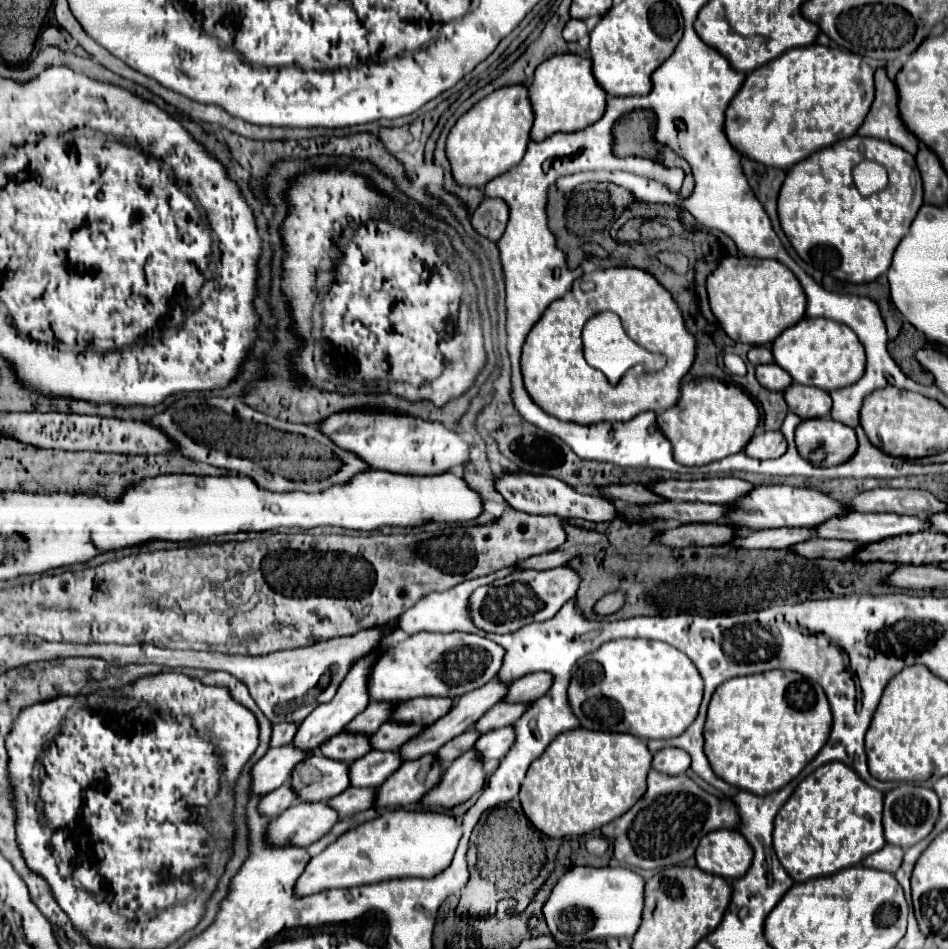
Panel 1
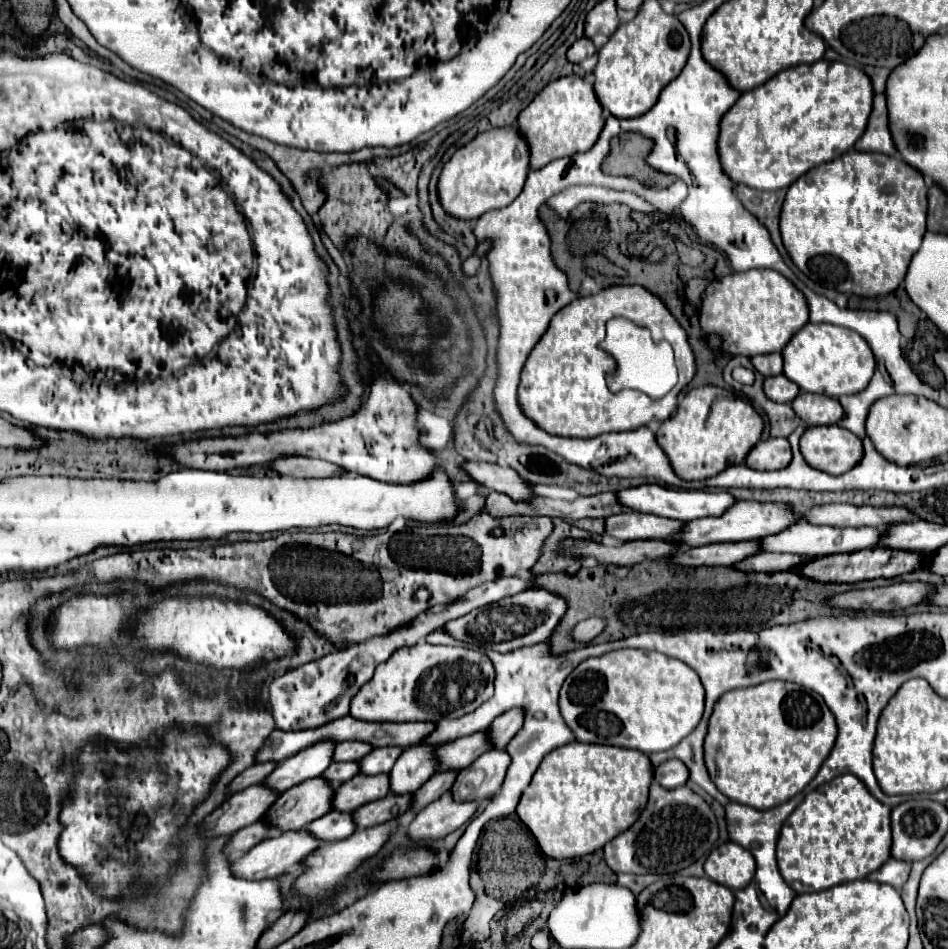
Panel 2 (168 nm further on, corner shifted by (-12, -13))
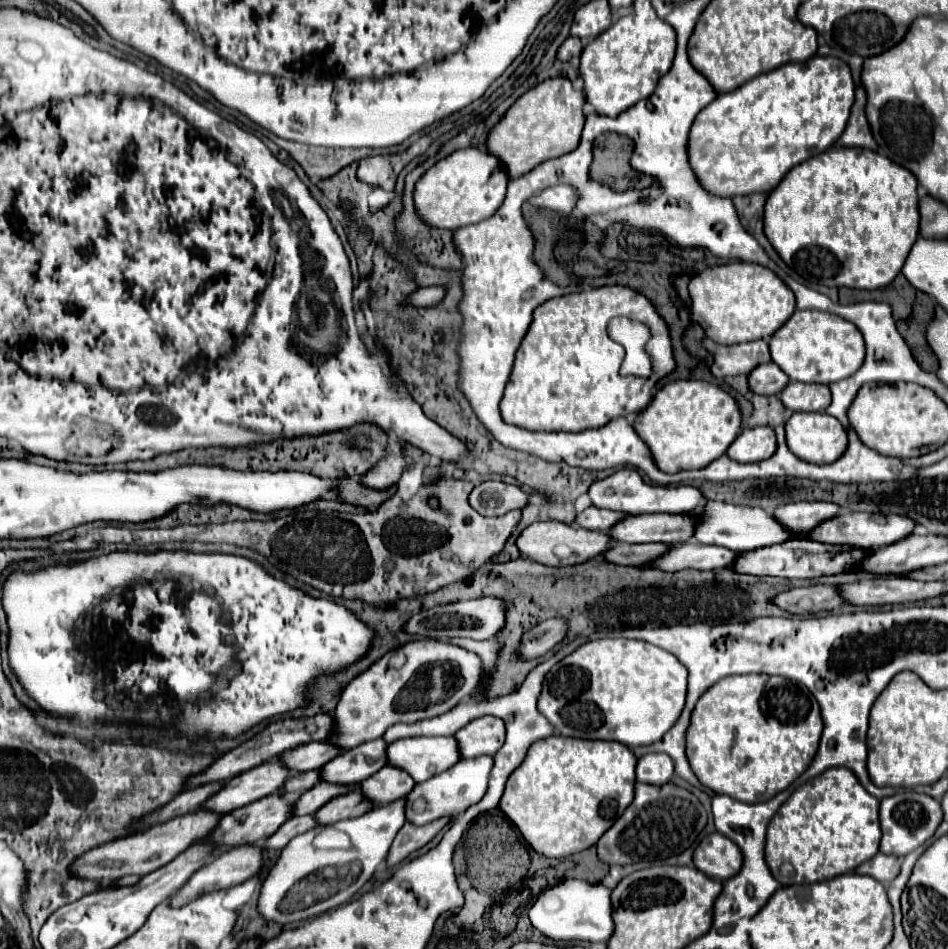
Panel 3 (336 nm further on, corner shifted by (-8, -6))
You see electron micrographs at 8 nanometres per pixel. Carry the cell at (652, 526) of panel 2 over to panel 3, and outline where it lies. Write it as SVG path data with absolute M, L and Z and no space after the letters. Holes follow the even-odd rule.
M590 506L576 516L572 526L580 526L580 528L586 528L586 530L596 530L596 532L608 532L610 526L616 524L620 518L626 518L626 514L612 512L612 510L600 510L600 508Z

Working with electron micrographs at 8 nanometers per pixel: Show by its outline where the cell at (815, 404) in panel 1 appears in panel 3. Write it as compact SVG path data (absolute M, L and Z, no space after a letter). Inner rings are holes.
M790 382L780 392L780 400L794 412L824 412L830 404L830 388L826 384Z

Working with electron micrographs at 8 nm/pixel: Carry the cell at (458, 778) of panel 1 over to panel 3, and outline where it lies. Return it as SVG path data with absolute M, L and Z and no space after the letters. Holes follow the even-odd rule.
M448 818L434 820L426 826L412 826L410 822L406 822L402 826L402 830L396 834L396 838L392 842L392 848L388 852L388 858L386 858L388 868L400 864L410 852L414 852L414 850L422 848L424 844L428 844L446 824L448 824Z

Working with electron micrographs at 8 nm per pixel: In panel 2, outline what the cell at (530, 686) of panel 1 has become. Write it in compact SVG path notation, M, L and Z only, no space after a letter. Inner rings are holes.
M510 709L494 719L494 723L488 727L488 735L496 749L504 749L508 741L520 731L520 725L524 725L524 709Z

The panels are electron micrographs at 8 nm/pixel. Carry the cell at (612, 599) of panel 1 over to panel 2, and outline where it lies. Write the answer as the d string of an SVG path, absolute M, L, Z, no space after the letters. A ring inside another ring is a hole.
M590 617L586 621L582 621L580 625L576 625L574 629L574 639L578 641L590 641L596 635L600 635L604 631L604 619L602 617Z

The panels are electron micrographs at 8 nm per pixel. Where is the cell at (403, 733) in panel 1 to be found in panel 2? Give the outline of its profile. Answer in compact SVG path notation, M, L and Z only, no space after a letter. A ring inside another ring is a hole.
M376 747L376 749L372 749L372 753L368 753L360 761L360 771L366 775L390 773L390 769L394 767L400 753L402 753L402 749L396 749L396 747Z

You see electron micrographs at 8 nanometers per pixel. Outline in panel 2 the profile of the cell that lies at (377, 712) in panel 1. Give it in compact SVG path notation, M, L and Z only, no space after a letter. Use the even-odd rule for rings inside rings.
M342 741L340 745L336 745L334 761L360 761L372 749L374 747L372 745L366 745L364 741Z

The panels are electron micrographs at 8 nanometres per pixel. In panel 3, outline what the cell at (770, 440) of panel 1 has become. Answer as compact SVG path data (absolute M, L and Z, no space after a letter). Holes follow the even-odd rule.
M758 426L746 428L734 438L726 456L736 462L758 462L770 458L776 452L776 436L772 428Z

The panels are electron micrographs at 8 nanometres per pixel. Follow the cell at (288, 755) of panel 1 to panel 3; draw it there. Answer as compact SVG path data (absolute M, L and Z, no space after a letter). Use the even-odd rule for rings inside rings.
M196 810L196 812L188 812L180 818L174 818L170 822L158 824L158 826L150 826L144 832L138 834L130 834L126 838L118 838L112 842L106 842L102 846L96 846L88 852L84 852L80 858L74 860L72 870L68 870L72 876L76 878L86 878L86 880L98 880L102 884L108 884L112 880L124 878L128 874L136 874L136 876L146 876L152 870L158 870L160 866L168 864L170 860L174 860L178 854L182 854L186 848L192 846L192 842L198 842L200 838L208 836L210 830L218 824L220 814L212 814L206 810Z

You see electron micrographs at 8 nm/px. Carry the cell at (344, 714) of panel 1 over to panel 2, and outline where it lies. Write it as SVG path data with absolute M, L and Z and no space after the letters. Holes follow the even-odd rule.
M318 741L318 745L310 745L308 749L284 759L284 763L280 763L274 773L264 779L264 783L286 791L304 779L320 777L320 773L324 773L324 769L332 763L332 749L336 749L336 741Z

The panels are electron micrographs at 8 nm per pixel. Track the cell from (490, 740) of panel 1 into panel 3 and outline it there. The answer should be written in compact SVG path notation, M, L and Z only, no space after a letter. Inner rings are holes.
M482 756L482 758L474 758L474 760L460 760L450 770L426 780L426 782L416 784L406 796L406 820L412 822L414 826L424 826L424 824L434 822L444 816L456 818L468 806L476 804L484 796L484 792L488 788L490 770L492 770L490 756Z

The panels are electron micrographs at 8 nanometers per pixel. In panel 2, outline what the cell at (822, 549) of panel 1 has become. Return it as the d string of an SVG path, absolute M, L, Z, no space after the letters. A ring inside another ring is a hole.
M760 553L760 555L752 555L744 561L740 561L738 565L734 565L736 569L742 571L764 571L764 573L774 573L774 571L790 571L796 569L800 565L804 565L810 557L800 557L794 553Z

